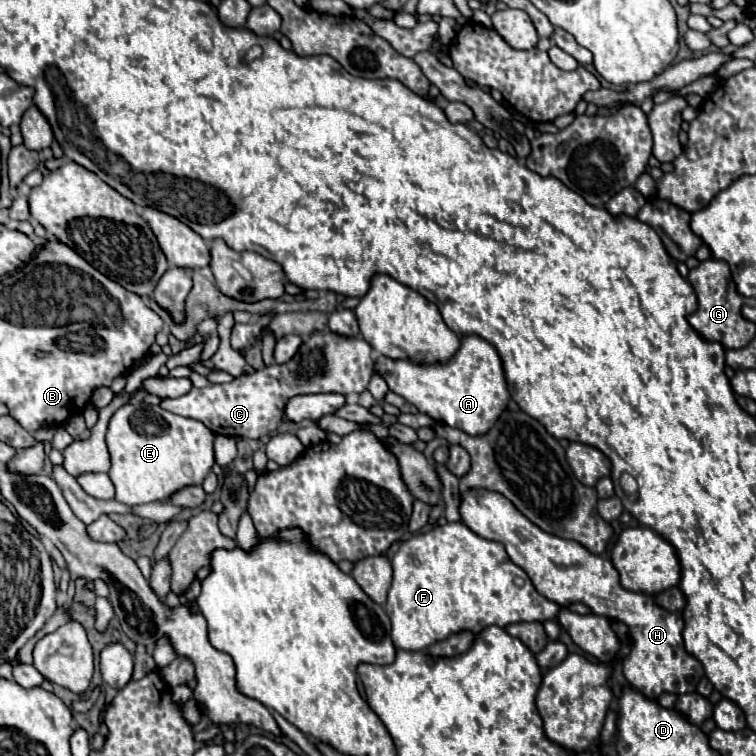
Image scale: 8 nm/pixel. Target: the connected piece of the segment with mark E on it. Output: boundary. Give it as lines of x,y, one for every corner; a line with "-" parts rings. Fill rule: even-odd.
122,405
108,423
106,443
112,457
112,467
108,475
116,489
114,499
130,507
152,501
166,501
172,493
186,485
200,485
214,465
214,433
204,423
174,415
158,405

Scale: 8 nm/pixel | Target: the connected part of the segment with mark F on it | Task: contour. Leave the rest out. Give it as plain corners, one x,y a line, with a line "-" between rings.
460,521
434,527
428,533
418,533
404,541
398,553
392,557
392,569
394,581
384,609
392,621
392,641
396,649
420,651
462,629
480,633
488,625
506,627
520,621
548,621
554,619
560,611
560,605
540,595
530,577
512,563
502,543
476,535

